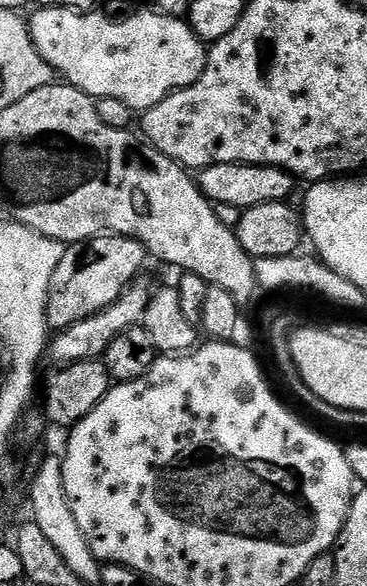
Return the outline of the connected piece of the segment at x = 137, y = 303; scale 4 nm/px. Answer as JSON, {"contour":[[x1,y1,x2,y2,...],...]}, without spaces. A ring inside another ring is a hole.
{"contour":[[146,275,136,277,112,305,105,307,97,315,89,315,81,319,81,323,73,323,73,327,58,330,50,338,45,350,46,356,52,357,55,360,54,364,59,367,72,365,74,361,94,361,102,358,109,343,113,343,113,339,121,335,121,331,132,329,134,325,142,322,152,294,153,286,151,287,150,279]]}

